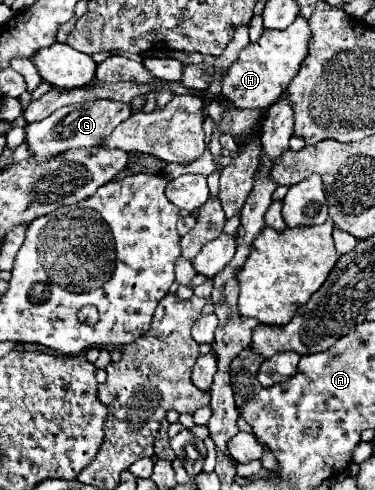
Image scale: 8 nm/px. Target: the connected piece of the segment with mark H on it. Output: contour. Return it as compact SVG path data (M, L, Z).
M296 16L296 20L286 30L264 30L260 40L254 44L248 44L238 60L230 66L226 76L222 76L222 96L230 104L238 108L258 108L266 110L278 96L284 94L290 80L296 76L302 60L308 54L308 42L310 42L310 26L308 18Z

